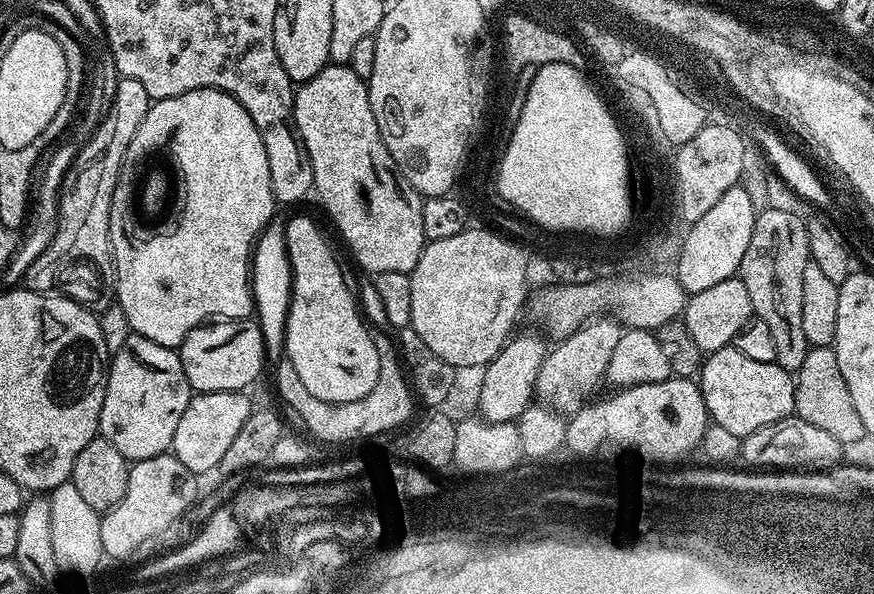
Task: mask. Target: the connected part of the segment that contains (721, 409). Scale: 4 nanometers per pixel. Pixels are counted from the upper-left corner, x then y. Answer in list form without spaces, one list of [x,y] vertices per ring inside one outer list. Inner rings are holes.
[[[731,346],[711,353],[703,361],[698,373],[698,395],[711,423],[722,426],[722,430],[737,438],[789,419],[796,411],[793,373],[782,370],[774,362],[754,362]]]

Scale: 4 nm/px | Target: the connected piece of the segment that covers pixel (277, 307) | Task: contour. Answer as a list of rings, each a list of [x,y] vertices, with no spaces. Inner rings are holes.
[[[269,223],[260,233],[250,257],[250,287],[254,301],[254,316],[260,325],[260,333],[264,335],[264,346],[269,357],[279,357],[284,348],[288,302],[292,299],[292,267],[288,261],[288,247],[284,241],[284,224],[276,223]]]

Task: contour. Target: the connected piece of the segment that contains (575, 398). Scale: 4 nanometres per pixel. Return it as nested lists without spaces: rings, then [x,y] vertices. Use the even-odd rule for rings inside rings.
[[[593,318],[588,323],[583,324],[574,334],[567,336],[565,340],[559,341],[555,345],[556,349],[549,351],[542,362],[542,370],[538,370],[538,382],[536,383],[535,399],[541,405],[547,406],[557,414],[564,412],[579,413],[580,409],[589,403],[588,395],[599,386],[600,380],[605,379],[610,357],[614,354],[614,346],[618,346],[622,328],[615,319],[612,318]]]

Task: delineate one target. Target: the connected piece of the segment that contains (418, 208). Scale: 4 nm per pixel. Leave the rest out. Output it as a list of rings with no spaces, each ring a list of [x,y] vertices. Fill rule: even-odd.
[[[329,62],[317,76],[295,89],[292,113],[296,133],[300,135],[300,141],[310,158],[314,196],[320,199],[321,206],[336,223],[341,238],[348,243],[348,248],[356,255],[357,262],[369,274],[410,274],[426,243],[422,230],[422,197],[401,180],[396,163],[392,161],[382,142],[378,122],[374,122],[374,114],[370,110],[370,94],[365,77],[354,74],[354,70],[348,64]]]

